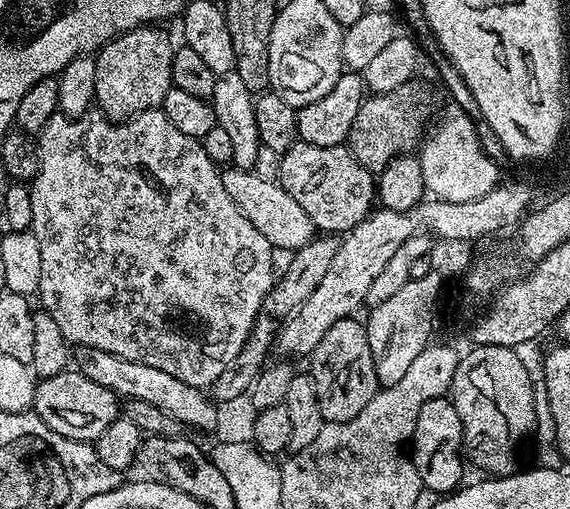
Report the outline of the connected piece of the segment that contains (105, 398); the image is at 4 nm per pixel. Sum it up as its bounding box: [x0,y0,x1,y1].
[33,369,121,441]

